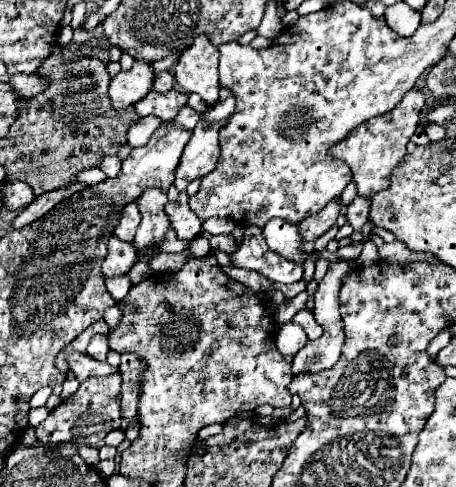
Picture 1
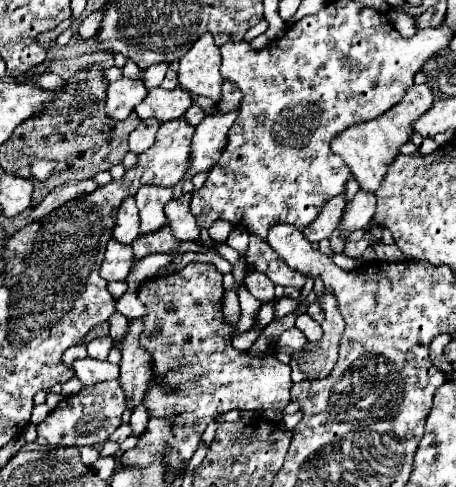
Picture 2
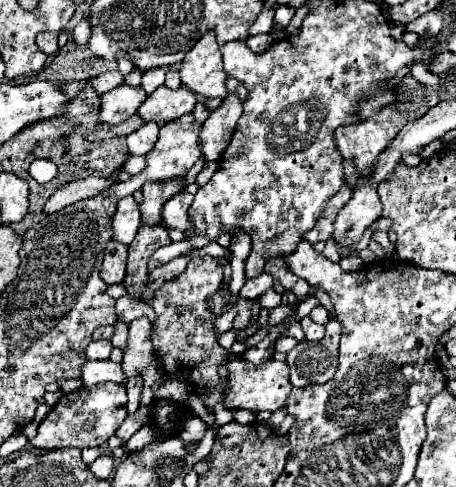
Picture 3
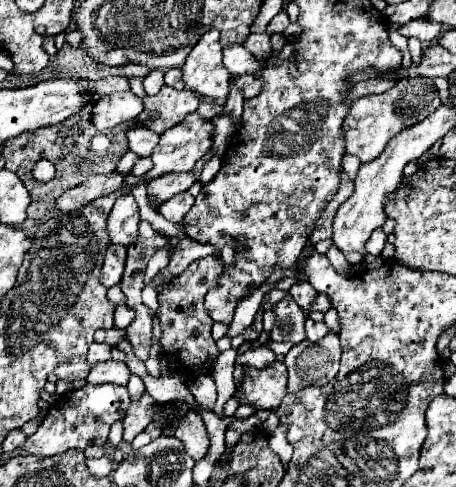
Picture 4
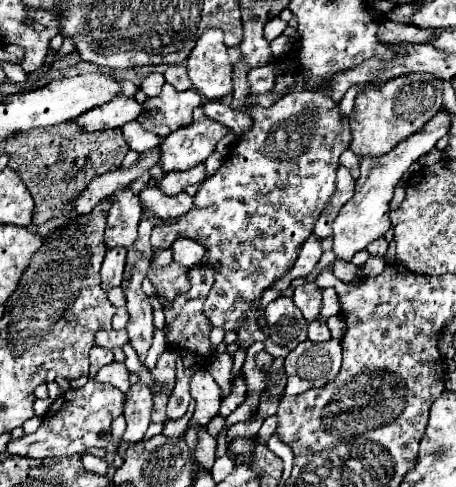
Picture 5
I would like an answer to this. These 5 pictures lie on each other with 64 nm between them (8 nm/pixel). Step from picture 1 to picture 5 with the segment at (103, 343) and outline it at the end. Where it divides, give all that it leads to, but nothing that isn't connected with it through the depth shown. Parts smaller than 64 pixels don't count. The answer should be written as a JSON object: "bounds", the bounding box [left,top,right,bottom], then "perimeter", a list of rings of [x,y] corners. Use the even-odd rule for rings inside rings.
{"bounds":[88,346,114,378],"perimeter":[[[94,346],[94,348],[90,350],[90,374],[88,374],[88,376],[94,378],[96,372],[98,372],[98,368],[104,366],[104,364],[110,364],[110,362],[114,362],[112,350],[108,350],[108,348],[100,348],[100,346]]]}

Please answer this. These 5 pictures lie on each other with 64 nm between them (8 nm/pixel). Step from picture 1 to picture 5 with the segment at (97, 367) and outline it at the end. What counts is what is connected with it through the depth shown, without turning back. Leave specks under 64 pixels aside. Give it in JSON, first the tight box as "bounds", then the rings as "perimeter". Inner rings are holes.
{"bounds":[96,362,130,392],"perimeter":[[[112,362],[104,368],[100,368],[100,372],[96,374],[96,380],[98,382],[104,382],[104,384],[112,384],[114,388],[120,388],[120,392],[128,392],[130,388],[130,382],[128,382],[128,370],[122,362]]]}

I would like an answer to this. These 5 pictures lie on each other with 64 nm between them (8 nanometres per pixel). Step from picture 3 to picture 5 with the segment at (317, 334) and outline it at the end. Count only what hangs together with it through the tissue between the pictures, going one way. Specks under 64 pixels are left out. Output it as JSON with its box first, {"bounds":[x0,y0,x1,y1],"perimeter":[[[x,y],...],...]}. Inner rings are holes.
{"bounds":[308,322,330,342],"perimeter":[[[310,322],[308,326],[308,340],[312,342],[326,342],[330,340],[330,330],[324,322]]]}

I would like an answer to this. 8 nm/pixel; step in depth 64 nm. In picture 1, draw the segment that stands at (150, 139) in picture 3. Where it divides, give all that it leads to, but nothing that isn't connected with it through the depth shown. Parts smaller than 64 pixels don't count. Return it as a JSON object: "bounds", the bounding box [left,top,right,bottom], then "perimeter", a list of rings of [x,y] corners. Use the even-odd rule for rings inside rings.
{"bounds":[128,116,162,148],"perimeter":[[[156,116],[140,118],[140,120],[138,120],[136,124],[132,124],[132,128],[128,130],[128,144],[130,144],[132,148],[144,146],[144,144],[150,140],[150,136],[154,134],[154,130],[156,130],[160,124],[162,124],[162,120],[156,118]]]}

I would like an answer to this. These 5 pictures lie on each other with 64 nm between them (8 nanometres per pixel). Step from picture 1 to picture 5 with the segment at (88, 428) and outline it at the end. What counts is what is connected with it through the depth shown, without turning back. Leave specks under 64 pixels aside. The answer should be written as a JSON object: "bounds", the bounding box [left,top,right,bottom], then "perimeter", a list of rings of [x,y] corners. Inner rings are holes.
{"bounds":[4,380,126,458],"perimeter":[[[88,380],[82,388],[70,388],[64,394],[60,394],[44,414],[42,426],[34,434],[24,434],[22,438],[10,440],[4,452],[28,458],[46,458],[84,454],[90,446],[106,448],[106,444],[110,442],[110,424],[118,414],[122,414],[124,400],[126,396],[118,388],[112,388],[110,384],[100,384],[96,380]]]}

